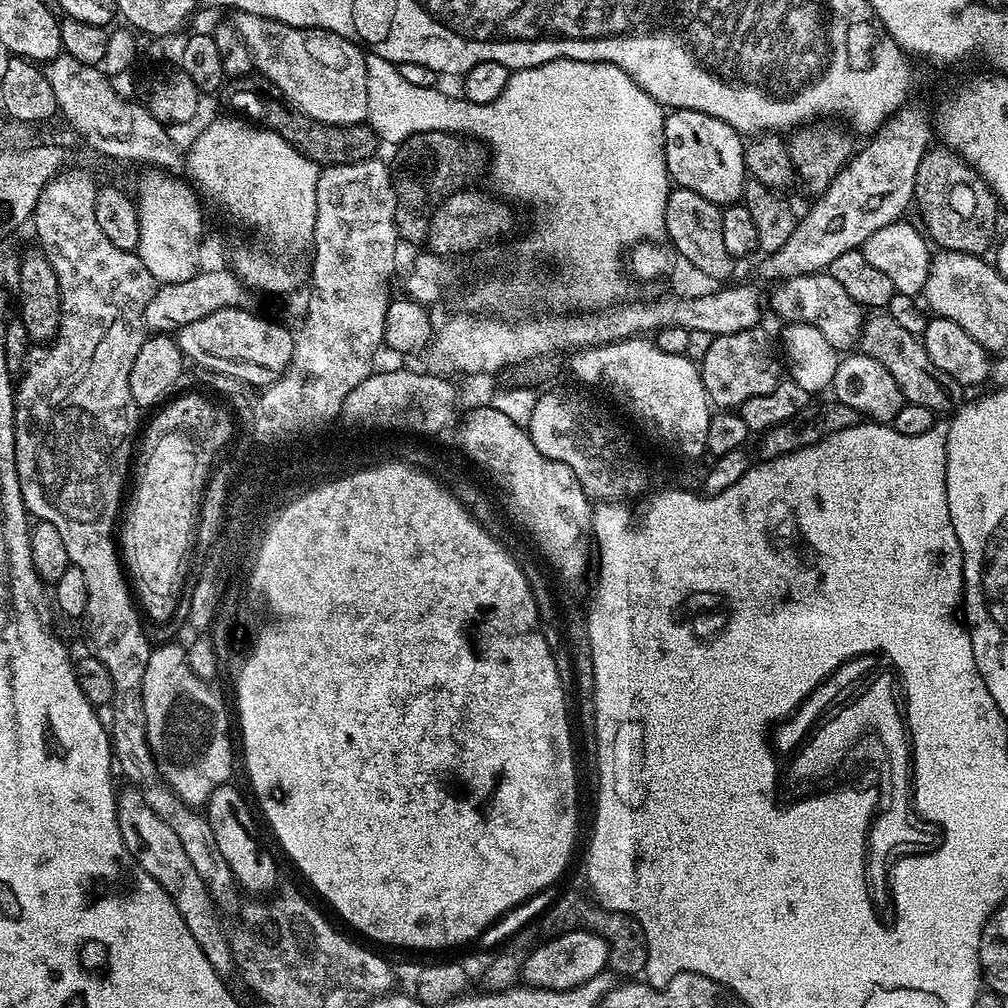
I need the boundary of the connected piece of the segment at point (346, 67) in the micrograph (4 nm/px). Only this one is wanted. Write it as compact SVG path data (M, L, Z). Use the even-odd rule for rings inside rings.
M236 12L234 23L246 46L252 52L255 71L263 76L273 89L298 112L327 124L351 126L363 124L368 118L368 62L361 45L321 28L295 28L277 20L270 20Z

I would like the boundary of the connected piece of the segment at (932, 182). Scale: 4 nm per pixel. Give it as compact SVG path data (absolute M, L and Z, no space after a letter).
M948 146L936 147L929 147L922 162L918 162L914 204L920 207L923 231L935 247L937 244L937 249L983 257L984 251L988 247L989 251L997 239L998 197L992 185L987 184L959 152Z

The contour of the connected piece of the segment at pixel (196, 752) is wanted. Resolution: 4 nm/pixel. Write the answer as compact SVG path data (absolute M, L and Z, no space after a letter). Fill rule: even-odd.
M164 644L161 648L158 648L158 646L152 648L150 658L146 662L146 674L142 674L142 710L146 714L146 738L150 746L150 754L156 763L156 769L160 771L160 777L164 779L164 783L167 784L169 791L180 799L183 804L189 804L191 806L207 805L210 794L214 794L214 790L218 786L227 784L233 779L231 777L232 740L228 737L228 712L224 709L224 704L220 701L219 694L211 687L213 687L211 683L200 679L194 674L194 670L188 664L188 657L183 647L180 649L176 644Z

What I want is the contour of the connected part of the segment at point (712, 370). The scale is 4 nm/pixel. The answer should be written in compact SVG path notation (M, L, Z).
M757 326L709 339L704 357L699 357L700 377L709 401L720 410L736 410L750 398L770 394L782 383L782 360L772 349L772 340Z

